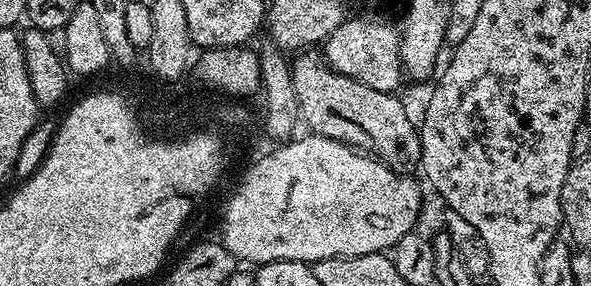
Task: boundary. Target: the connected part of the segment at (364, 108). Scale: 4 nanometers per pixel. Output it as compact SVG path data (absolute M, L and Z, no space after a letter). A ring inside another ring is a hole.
M307 49L296 54L290 60L293 89L296 90L299 102L299 114L302 122L308 123L310 130L321 137L329 137L333 141L341 141L345 145L355 148L357 151L368 155L374 155L380 159L386 167L395 171L411 173L420 166L421 141L416 124L411 124L407 116L407 107L398 98L398 94L381 89L369 89L369 85L361 85L361 81L353 81L353 77L345 77L341 73L331 70L326 62L314 50Z

